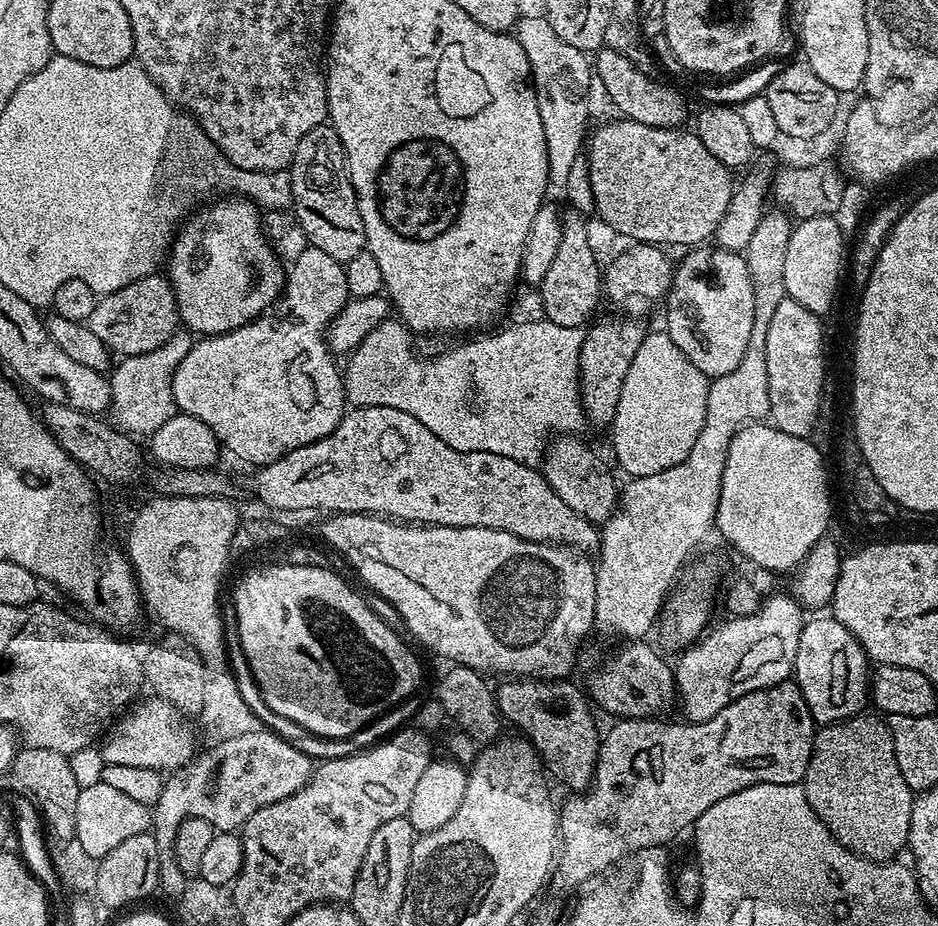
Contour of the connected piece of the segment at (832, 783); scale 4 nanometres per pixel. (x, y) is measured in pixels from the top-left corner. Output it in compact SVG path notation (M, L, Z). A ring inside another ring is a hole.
M868 715L825 724L817 731L802 787L814 814L846 850L867 860L892 862L908 842L914 793L898 770L891 728L879 715Z

